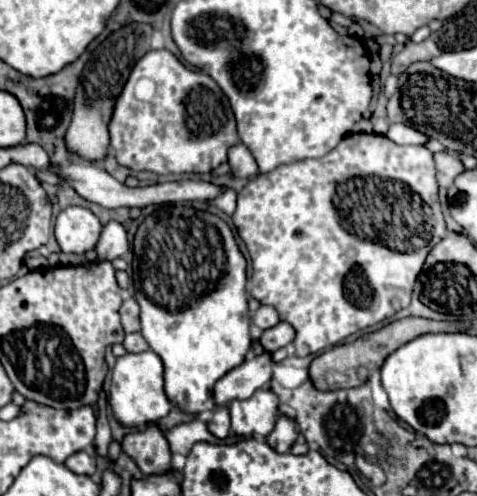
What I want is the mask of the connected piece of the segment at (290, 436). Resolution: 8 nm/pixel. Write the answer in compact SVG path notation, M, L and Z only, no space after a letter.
M280 415L276 421L276 427L266 437L266 443L270 443L270 447L274 447L274 451L278 451L278 453L286 453L292 447L292 443L296 441L296 437L298 437L296 421L288 415Z

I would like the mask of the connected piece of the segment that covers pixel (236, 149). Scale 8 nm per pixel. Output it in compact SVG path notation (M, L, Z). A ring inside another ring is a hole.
M236 143L234 147L228 149L228 163L236 177L248 177L258 173L258 163L244 143Z

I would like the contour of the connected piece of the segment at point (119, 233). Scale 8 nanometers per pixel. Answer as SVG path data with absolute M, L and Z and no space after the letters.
M110 221L102 229L100 241L94 251L96 251L96 261L114 261L116 257L122 257L128 251L126 229L118 221Z

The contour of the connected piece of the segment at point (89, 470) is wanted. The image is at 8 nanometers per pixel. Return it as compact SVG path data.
M78 451L74 455L70 455L64 465L74 471L74 473L82 473L82 475L92 475L96 471L96 461L88 451Z

